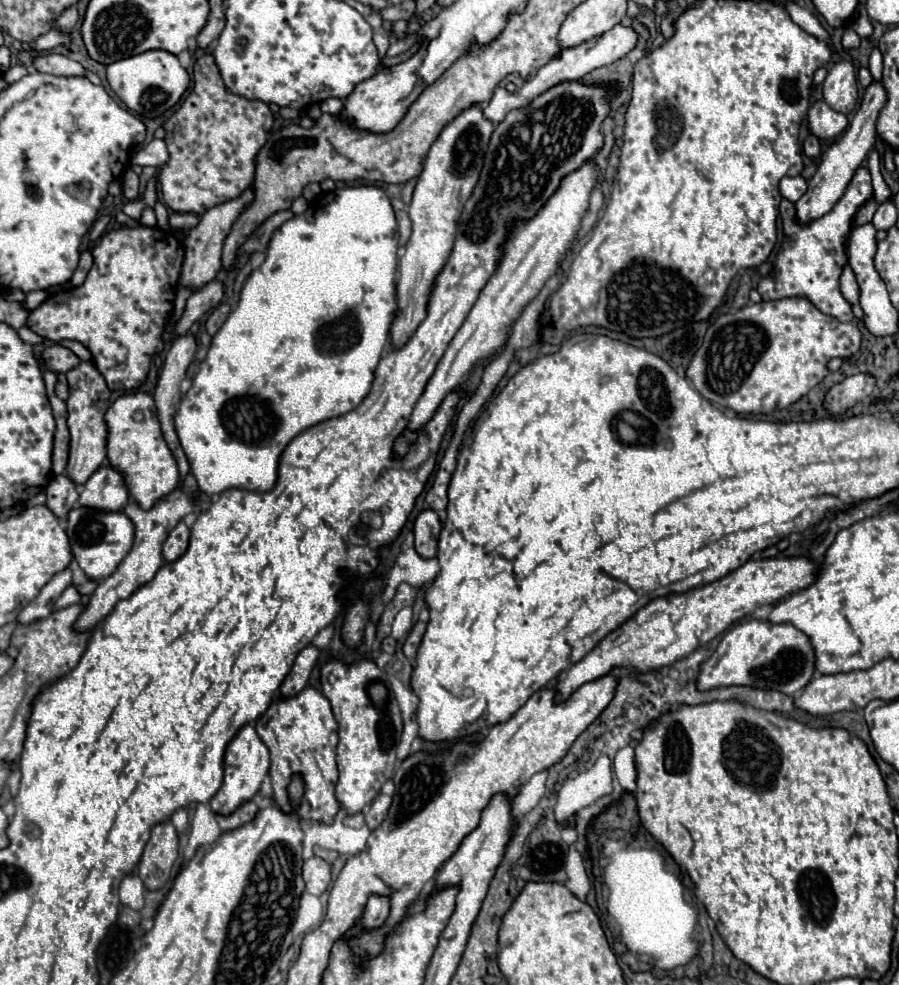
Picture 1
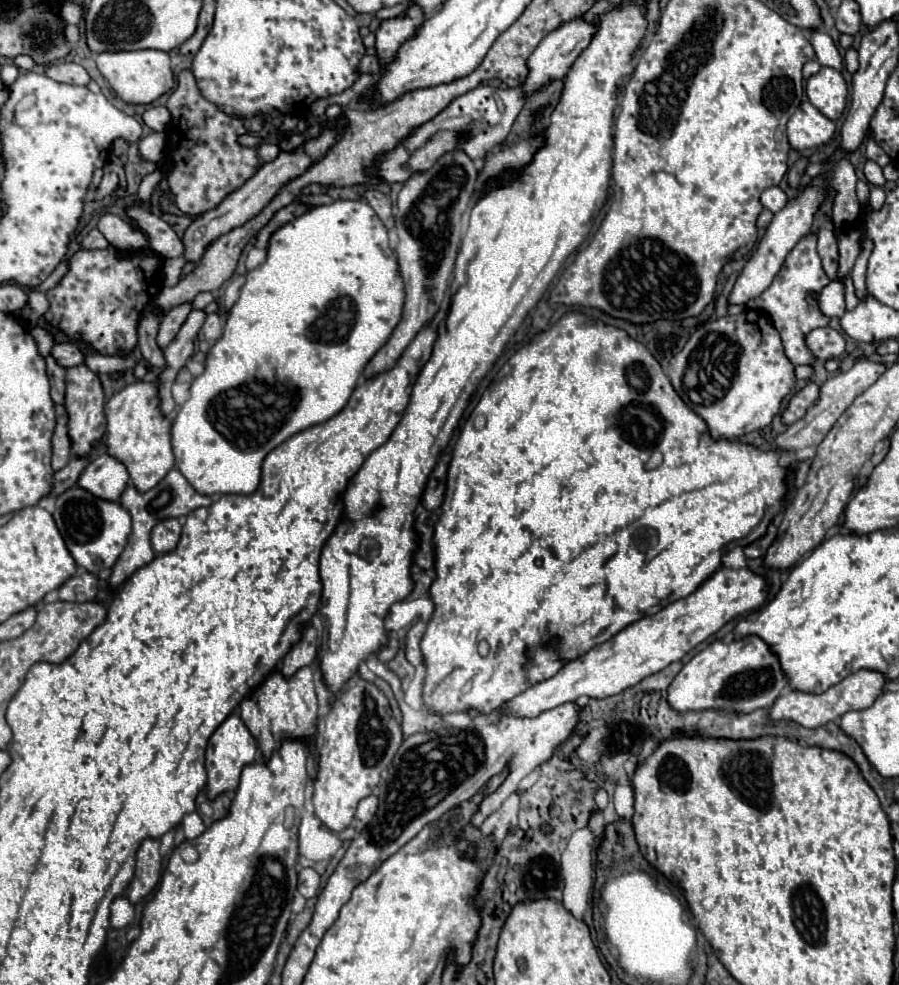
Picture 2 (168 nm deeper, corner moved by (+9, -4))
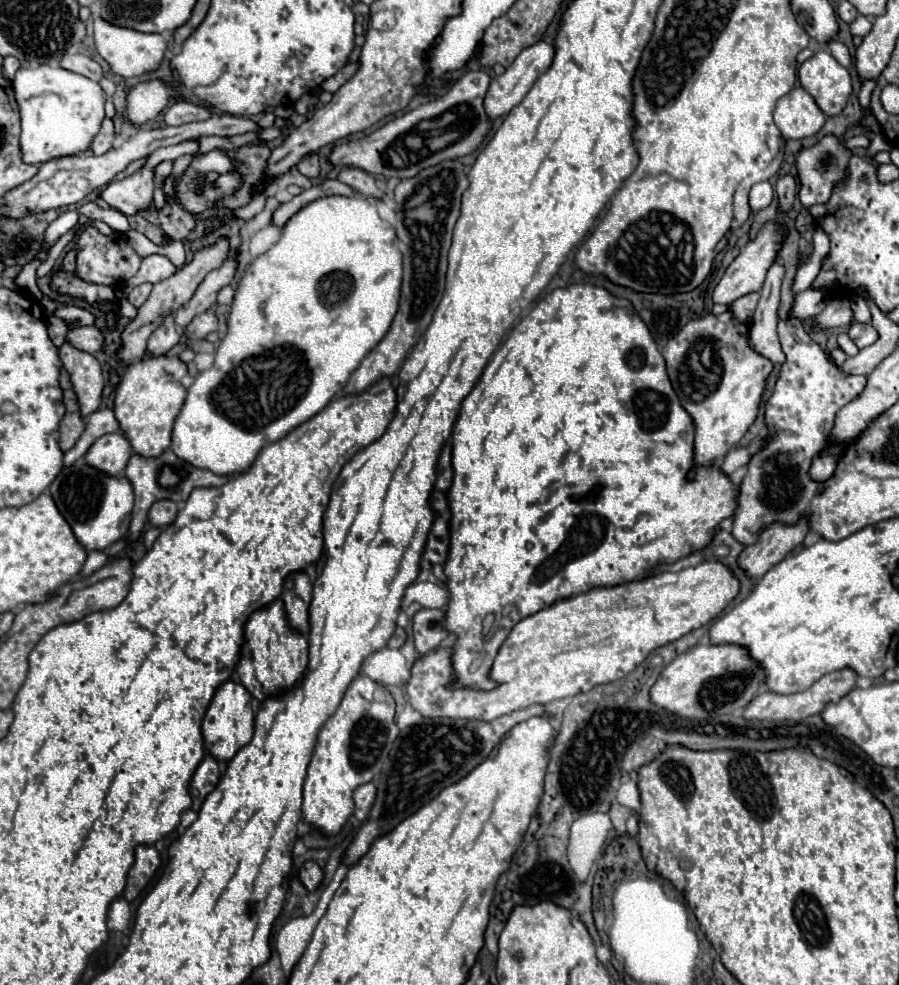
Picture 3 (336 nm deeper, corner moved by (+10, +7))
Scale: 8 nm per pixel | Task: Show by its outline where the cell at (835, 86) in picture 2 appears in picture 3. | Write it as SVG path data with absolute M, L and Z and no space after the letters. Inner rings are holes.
M818 50L800 66L798 80L826 116L840 114L852 94L852 78L848 70L826 50Z

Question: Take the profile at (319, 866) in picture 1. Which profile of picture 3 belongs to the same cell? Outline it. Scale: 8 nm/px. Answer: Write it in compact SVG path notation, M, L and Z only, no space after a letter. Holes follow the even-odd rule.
M312 860L304 862L300 868L300 882L306 886L308 892L314 892L322 882L322 868Z

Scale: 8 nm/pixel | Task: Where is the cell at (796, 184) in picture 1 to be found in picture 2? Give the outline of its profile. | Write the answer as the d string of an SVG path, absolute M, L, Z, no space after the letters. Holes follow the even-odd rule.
M769 187L769 189L763 191L763 195L761 195L761 205L763 205L765 209L769 209L771 213L781 211L781 209L785 207L785 203L787 203L787 197L785 197L785 193L783 193L779 187Z

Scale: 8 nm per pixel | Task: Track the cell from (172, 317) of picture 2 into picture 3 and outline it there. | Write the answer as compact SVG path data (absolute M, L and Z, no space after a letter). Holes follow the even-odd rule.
M168 314L164 318L164 322L152 332L150 340L148 340L148 350L154 356L162 356L168 350L172 350L176 344L180 342L180 330L176 330L174 324L174 314Z

